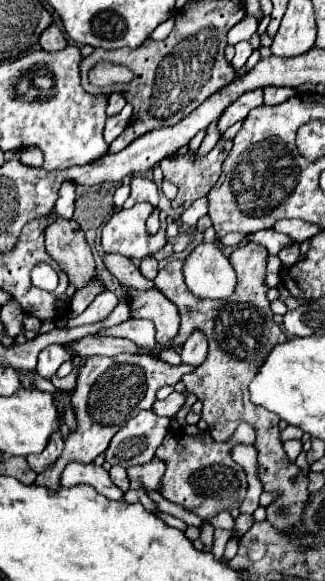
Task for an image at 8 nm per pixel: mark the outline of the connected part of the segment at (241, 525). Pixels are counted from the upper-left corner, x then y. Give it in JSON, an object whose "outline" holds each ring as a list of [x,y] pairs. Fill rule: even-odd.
{"outline":[[[240,514],[235,519],[235,532],[233,532],[232,536],[236,539],[240,539],[244,533],[246,533],[250,527],[254,524],[255,520],[252,515],[248,514]]]}

